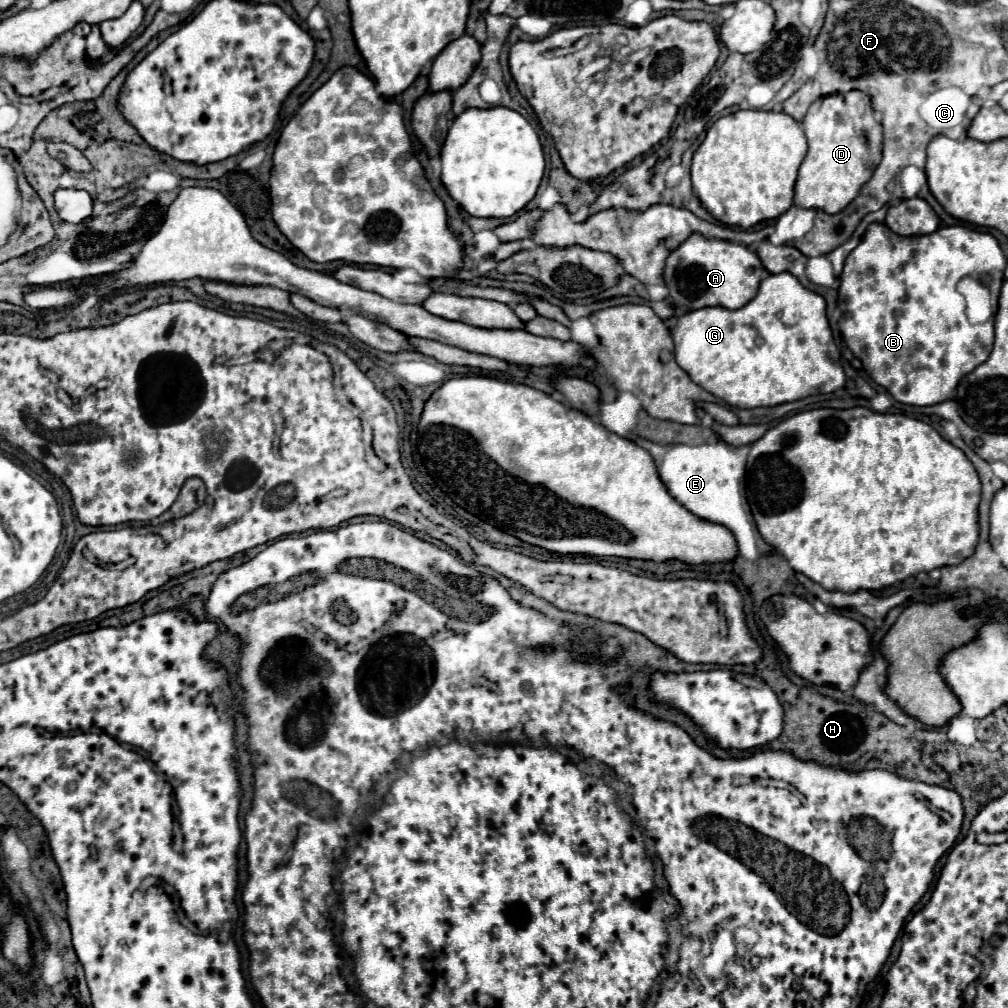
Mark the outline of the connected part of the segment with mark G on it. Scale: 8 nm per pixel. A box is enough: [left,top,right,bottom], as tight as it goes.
[672,272,846,408]

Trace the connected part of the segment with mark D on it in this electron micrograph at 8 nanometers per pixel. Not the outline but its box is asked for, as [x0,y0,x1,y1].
[794,90,882,214]

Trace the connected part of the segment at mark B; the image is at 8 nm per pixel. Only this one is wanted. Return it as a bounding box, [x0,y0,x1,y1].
[838,224,1006,406]

